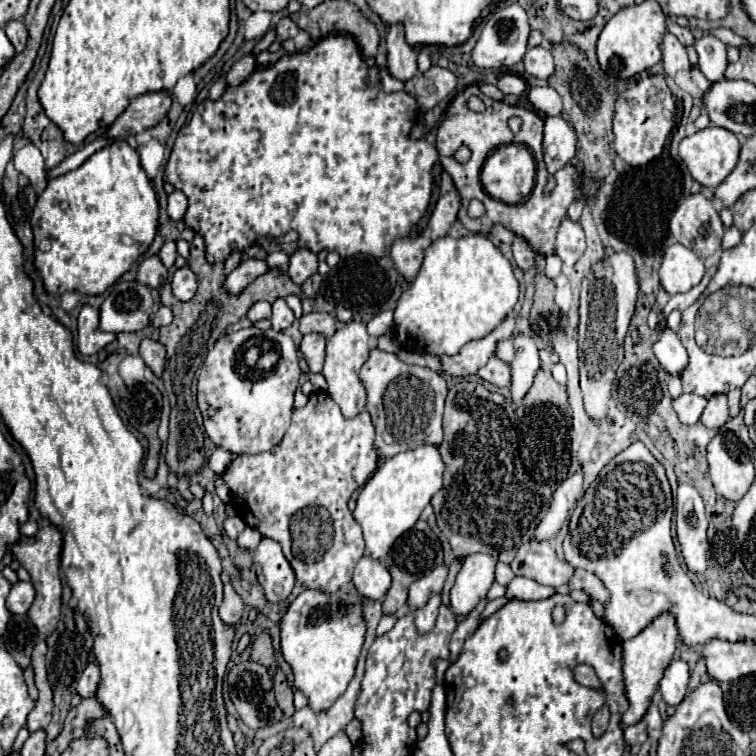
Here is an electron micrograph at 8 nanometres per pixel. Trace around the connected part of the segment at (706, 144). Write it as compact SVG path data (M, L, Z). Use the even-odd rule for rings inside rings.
M720 126L704 128L692 136L686 136L680 142L680 158L684 160L692 178L706 188L716 188L736 168L738 152L740 152L740 144L738 144L736 134L732 134L730 130L724 130Z

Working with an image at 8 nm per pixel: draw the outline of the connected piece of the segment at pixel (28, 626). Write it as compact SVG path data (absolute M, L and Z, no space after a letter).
M12 616L4 634L4 646L14 656L20 668L30 666L30 656L38 640L38 630L28 616Z

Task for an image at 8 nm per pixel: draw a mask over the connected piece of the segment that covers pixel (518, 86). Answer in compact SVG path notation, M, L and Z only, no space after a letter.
M504 74L500 80L498 80L498 88L504 92L504 94L514 94L514 96L522 96L526 92L526 82L522 76L516 76L516 74Z

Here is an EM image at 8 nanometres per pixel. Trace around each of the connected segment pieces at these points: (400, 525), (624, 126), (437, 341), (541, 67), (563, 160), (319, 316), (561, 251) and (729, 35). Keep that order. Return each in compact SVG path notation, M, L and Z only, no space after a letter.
M420 446L396 454L372 474L372 478L362 488L354 510L354 518L362 526L366 550L372 558L382 558L390 550L394 540L418 522L422 510L442 488L442 474L444 462L440 458L438 446Z
M646 74L634 86L626 88L616 100L614 112L614 150L630 166L642 166L662 154L664 144L674 128L674 98L664 76Z
M468 234L464 238L444 236L432 242L426 250L424 264L414 278L412 286L402 292L394 310L394 336L402 348L420 350L422 354L458 354L460 348L470 340L488 336L508 314L512 314L518 302L518 282L514 278L510 262L504 254L482 234Z
M536 46L536 48L530 48L524 56L524 66L526 66L526 72L530 76L536 76L536 78L548 78L552 72L554 72L554 62L552 62L552 52L542 48L542 46Z
M546 118L544 124L544 160L548 172L554 174L564 164L572 162L576 156L576 134L572 126L562 118Z
M312 312L312 314L304 314L300 318L300 332L302 334L310 334L310 332L318 332L324 334L324 338L332 338L332 334L336 332L336 318L324 312Z
M566 218L558 228L556 254L566 266L574 266L576 260L584 254L584 250L586 250L586 240L580 224L574 224Z
M718 28L718 30L712 30L712 34L714 36L718 36L724 44L728 44L728 46L744 46L744 44L748 44L744 38L740 38L740 36L736 36L732 30L728 30L728 28Z

